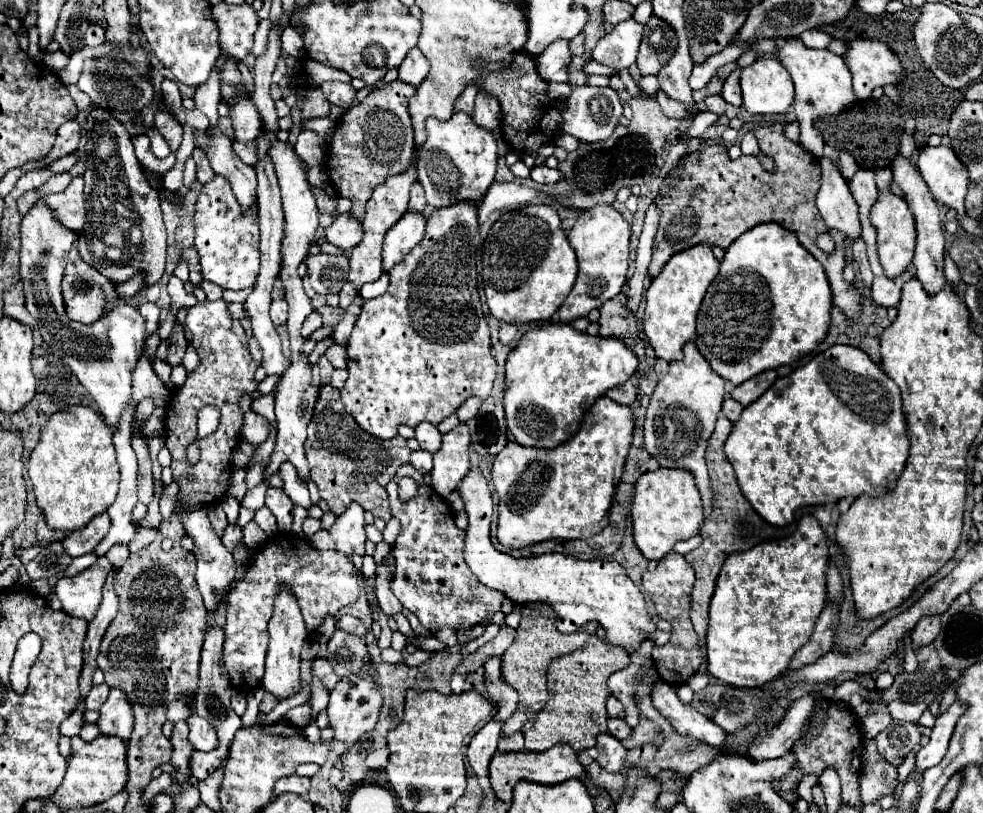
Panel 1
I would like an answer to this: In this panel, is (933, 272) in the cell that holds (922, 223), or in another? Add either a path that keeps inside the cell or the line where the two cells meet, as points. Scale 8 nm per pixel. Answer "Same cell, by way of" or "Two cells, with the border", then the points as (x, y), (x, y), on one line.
Same cell, by way of (927, 268)

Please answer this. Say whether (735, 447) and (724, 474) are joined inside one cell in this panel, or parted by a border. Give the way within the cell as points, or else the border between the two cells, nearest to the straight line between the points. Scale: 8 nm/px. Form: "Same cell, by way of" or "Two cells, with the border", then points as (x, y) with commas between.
Two cells, with the border (733, 424), (732, 432), (724, 445), (724, 451), (728, 461), (734, 468), (740, 489), (748, 498), (748, 501), (750, 501), (752, 507), (761, 515)

